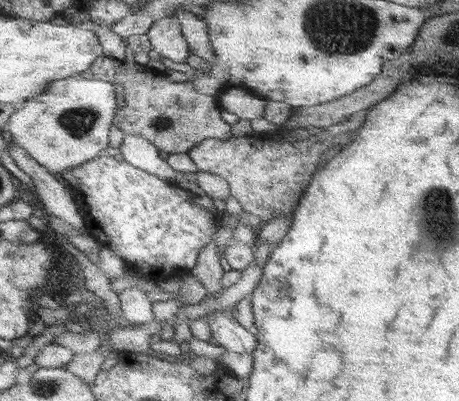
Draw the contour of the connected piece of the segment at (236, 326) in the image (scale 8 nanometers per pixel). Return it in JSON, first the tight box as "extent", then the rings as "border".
{"extent":[212,311,260,354],"border":[[[216,311],[212,316],[214,338],[220,346],[237,354],[254,354],[260,345],[260,337],[253,330],[242,326],[236,317]]]}

